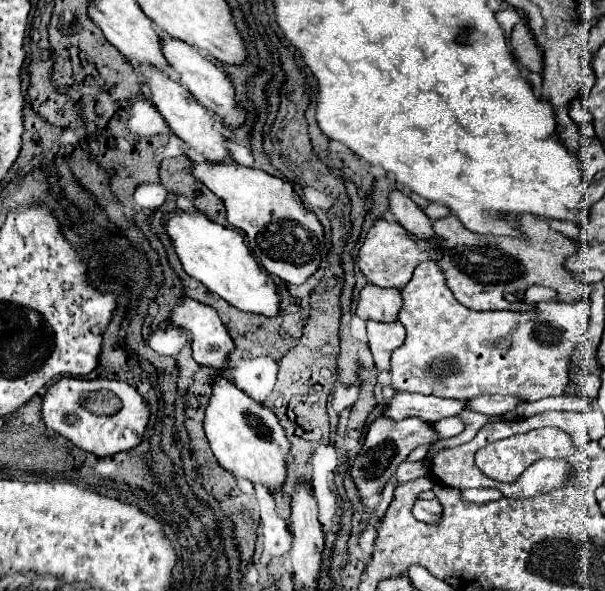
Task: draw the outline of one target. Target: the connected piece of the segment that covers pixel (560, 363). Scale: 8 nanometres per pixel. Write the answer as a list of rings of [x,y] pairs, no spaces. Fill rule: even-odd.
[[[425,261],[421,265],[417,265],[413,279],[409,281],[409,285],[401,291],[403,301],[405,301],[405,309],[401,309],[401,323],[407,329],[407,339],[405,343],[393,353],[391,357],[391,381],[393,387],[397,391],[409,391],[409,393],[423,393],[423,395],[435,395],[435,397],[451,397],[451,399],[471,399],[483,393],[499,393],[499,395],[513,395],[517,393],[519,397],[529,397],[529,401],[537,401],[537,399],[545,399],[551,395],[563,395],[565,387],[569,383],[569,357],[573,355],[575,349],[575,341],[577,341],[577,321],[571,321],[565,311],[561,309],[535,309],[529,313],[515,313],[515,311],[471,311],[469,307],[457,303],[453,291],[449,293],[449,287],[445,283],[445,275],[441,273],[441,267],[433,261]]]

